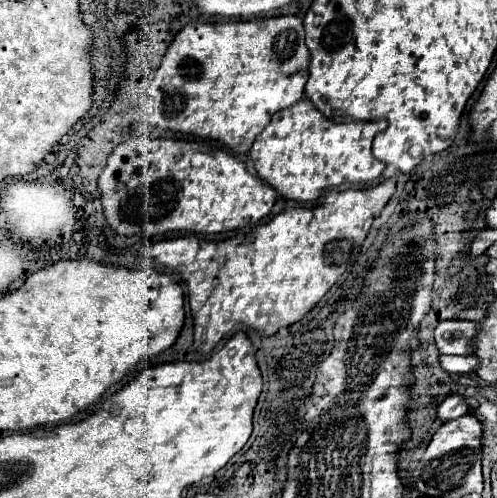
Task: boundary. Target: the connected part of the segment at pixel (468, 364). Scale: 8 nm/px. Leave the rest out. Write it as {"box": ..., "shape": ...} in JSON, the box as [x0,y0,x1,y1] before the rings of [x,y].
{"box":[438,355,478,373],"shape":[[[440,355],[438,357],[442,369],[446,369],[448,373],[472,373],[474,365],[478,359],[474,359],[472,355],[466,357],[456,357],[456,355]]]}

